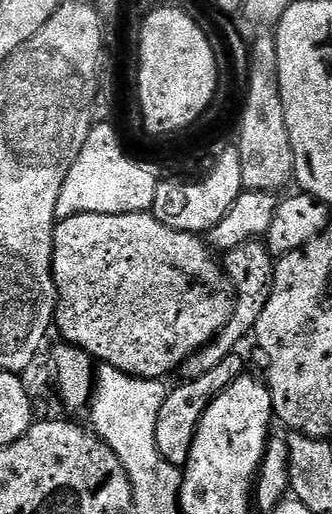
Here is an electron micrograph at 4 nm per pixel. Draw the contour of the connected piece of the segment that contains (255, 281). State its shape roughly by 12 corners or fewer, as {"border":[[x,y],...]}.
{"border":[[264,241],[224,251],[229,322],[182,366],[182,379],[223,364],[257,328],[275,284]]}

